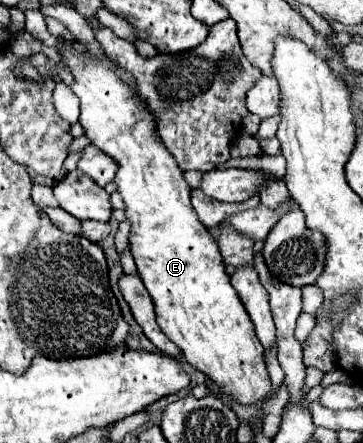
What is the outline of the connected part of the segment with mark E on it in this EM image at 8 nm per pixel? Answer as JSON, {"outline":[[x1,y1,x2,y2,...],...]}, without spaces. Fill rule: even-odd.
{"outline":[[58,46,58,50,74,74,72,92,80,98,80,124,86,128,86,136,94,146,110,154,120,164,114,182,118,184,118,192,124,198,126,218,132,222,130,248,138,274,154,302,156,322,160,324,162,332,180,348,184,360,216,382,220,392,232,396,238,404,256,404,266,400,266,396,272,392,272,382,264,362,264,348,254,334,254,324,250,322,246,308,242,306,236,290,230,286,218,244,214,244,214,238,210,238,208,228,198,220,190,204,190,186,184,182,182,170,178,168,174,156,164,148,164,142,156,132,154,118,142,108,142,104,134,104,132,90,116,76,110,66,110,58,94,62,88,52,86,60,82,60,78,52,72,52,66,46]]}

